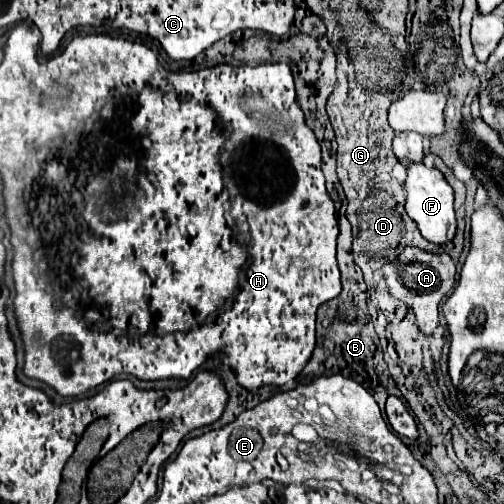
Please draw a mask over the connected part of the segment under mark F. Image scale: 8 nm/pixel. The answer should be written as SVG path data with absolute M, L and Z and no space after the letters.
M410 164L406 178L406 212L418 224L420 234L436 244L444 246L456 236L456 216L454 216L454 194L450 184L444 180L440 170L430 170L424 164Z

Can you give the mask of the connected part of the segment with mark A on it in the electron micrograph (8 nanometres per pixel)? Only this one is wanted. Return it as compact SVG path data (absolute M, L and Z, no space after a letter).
M404 248L396 262L388 262L382 270L392 296L406 302L414 310L416 322L424 334L432 334L438 326L438 304L444 296L452 292L456 282L456 266L452 258L448 254L434 256L420 248Z

